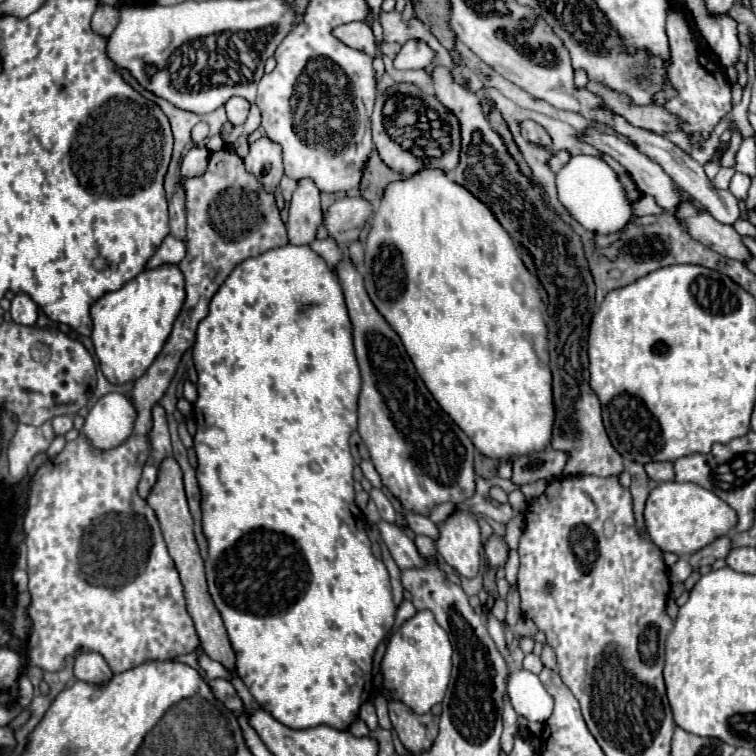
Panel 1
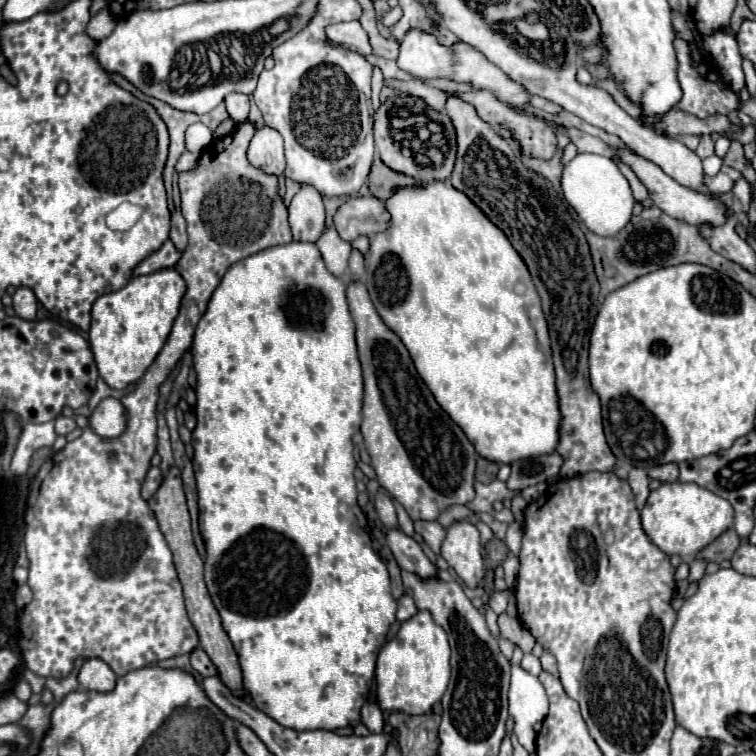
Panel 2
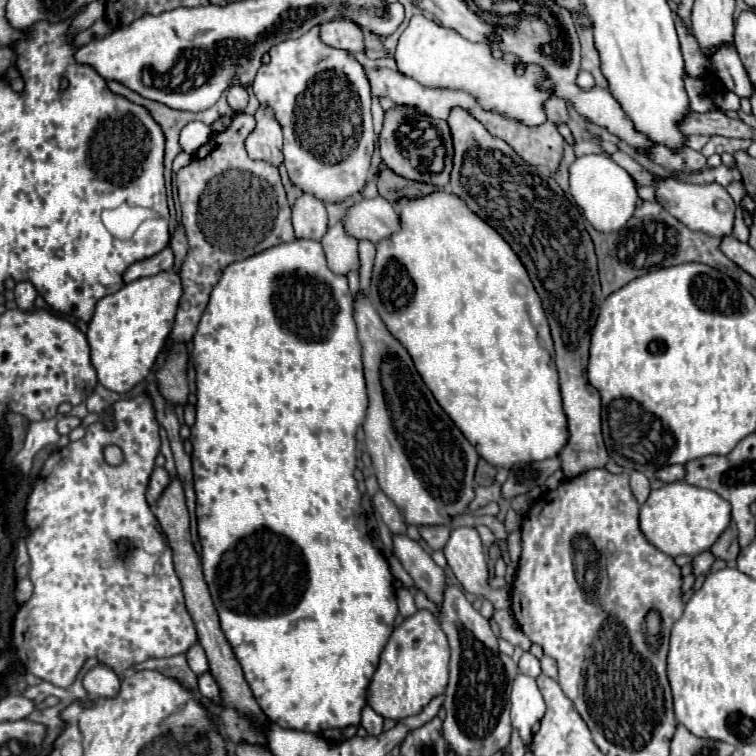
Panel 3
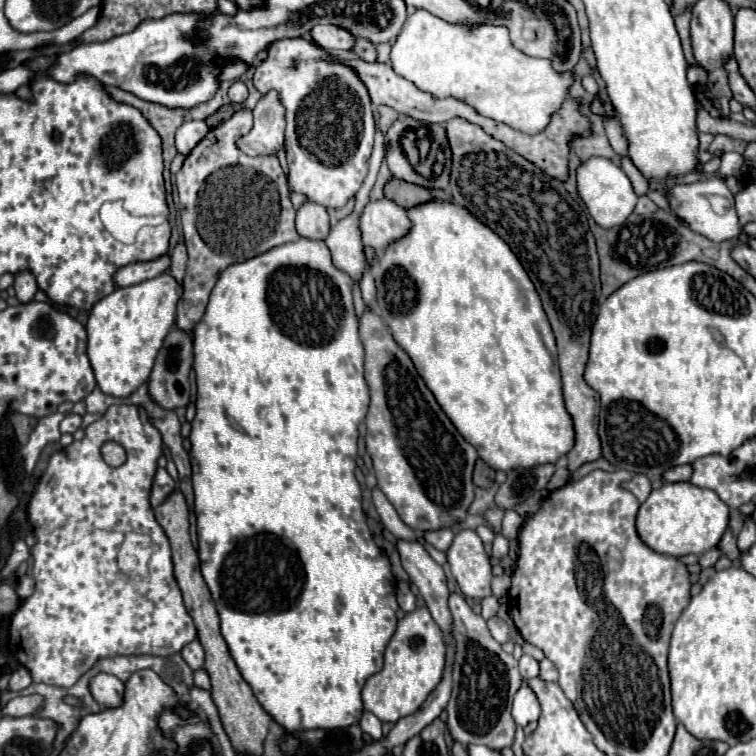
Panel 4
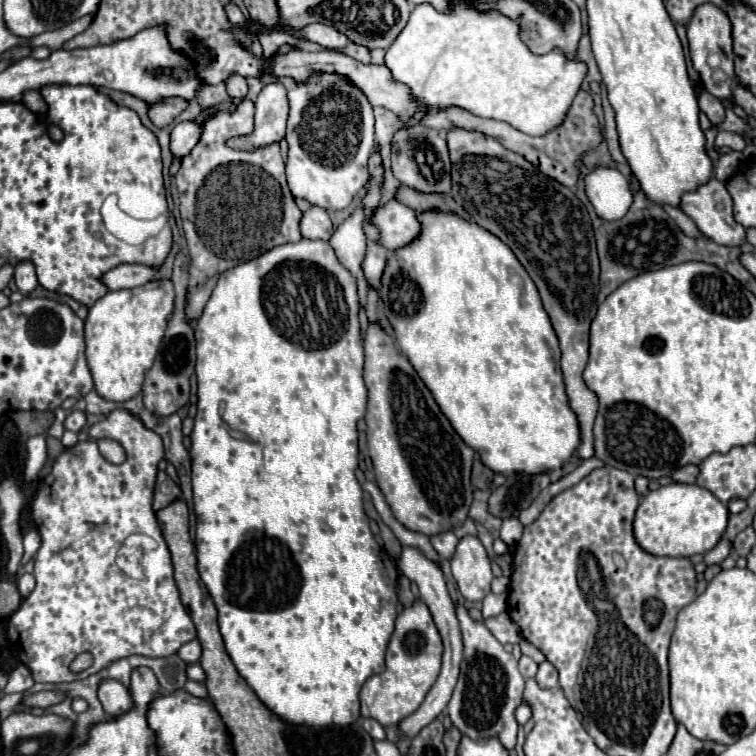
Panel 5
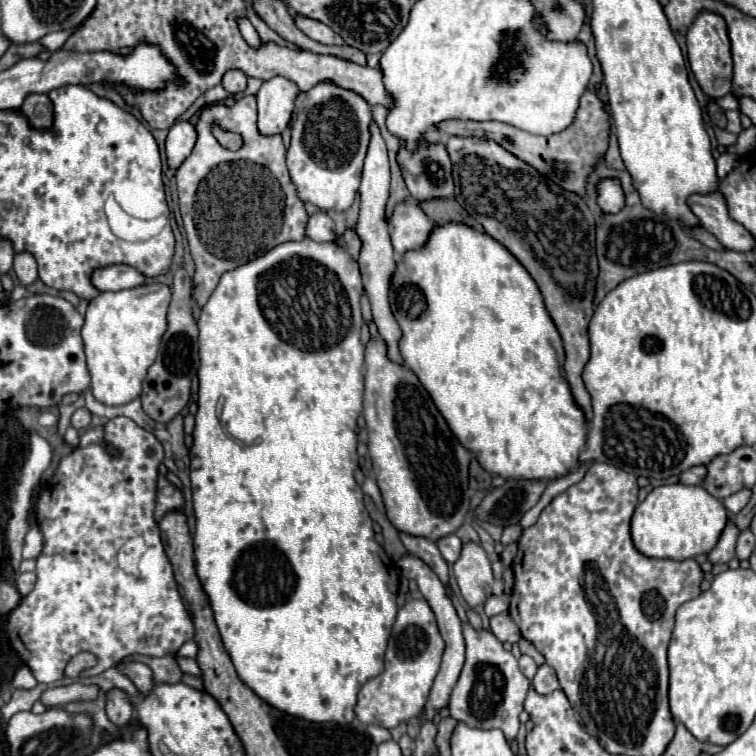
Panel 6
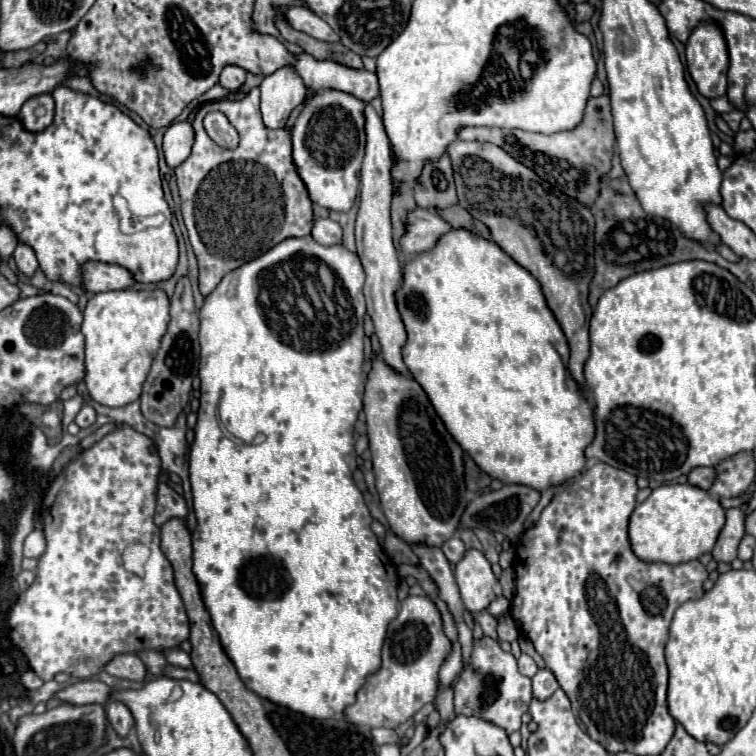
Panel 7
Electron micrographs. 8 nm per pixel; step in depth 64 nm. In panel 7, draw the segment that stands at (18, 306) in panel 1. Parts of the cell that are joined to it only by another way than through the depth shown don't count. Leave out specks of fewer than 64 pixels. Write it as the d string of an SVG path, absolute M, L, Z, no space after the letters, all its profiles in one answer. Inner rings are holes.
M18 244L16 250L14 250L14 260L16 260L16 266L18 266L18 272L26 274L26 276L32 276L38 268L38 260L36 260L36 254L34 250L28 246L28 244Z

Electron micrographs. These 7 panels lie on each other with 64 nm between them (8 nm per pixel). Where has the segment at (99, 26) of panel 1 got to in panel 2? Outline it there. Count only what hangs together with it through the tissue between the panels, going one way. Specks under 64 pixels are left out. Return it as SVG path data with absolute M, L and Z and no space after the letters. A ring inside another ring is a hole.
M106 8L106 10L98 12L98 14L88 22L86 34L88 34L92 40L102 40L102 38L106 38L106 36L112 34L114 26L116 26L116 20L114 20L114 16L112 16L112 14L108 12L108 8Z

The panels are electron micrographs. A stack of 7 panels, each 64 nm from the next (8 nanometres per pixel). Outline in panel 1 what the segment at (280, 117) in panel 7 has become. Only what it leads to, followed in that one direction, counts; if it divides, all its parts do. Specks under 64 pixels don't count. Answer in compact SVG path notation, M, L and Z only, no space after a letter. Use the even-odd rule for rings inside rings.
M268 136L258 138L250 144L250 152L244 158L244 162L248 172L252 172L264 184L264 188L268 188L270 192L276 190L284 174L282 148L278 142L270 140Z

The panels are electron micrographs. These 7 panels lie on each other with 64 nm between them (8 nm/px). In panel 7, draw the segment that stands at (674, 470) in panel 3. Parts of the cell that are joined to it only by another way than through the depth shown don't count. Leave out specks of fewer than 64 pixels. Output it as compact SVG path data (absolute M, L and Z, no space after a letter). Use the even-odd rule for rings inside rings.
M694 468L688 474L688 480L690 480L690 484L694 484L698 488L708 490L712 486L712 482L716 480L716 468Z

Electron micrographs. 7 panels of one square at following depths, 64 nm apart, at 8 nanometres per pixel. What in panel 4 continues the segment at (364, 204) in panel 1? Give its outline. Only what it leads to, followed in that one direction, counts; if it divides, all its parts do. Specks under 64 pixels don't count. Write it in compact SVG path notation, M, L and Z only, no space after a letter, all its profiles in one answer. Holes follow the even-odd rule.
M384 198L378 202L368 202L360 218L362 242L374 250L386 250L392 242L406 236L412 228L408 210L396 202Z

